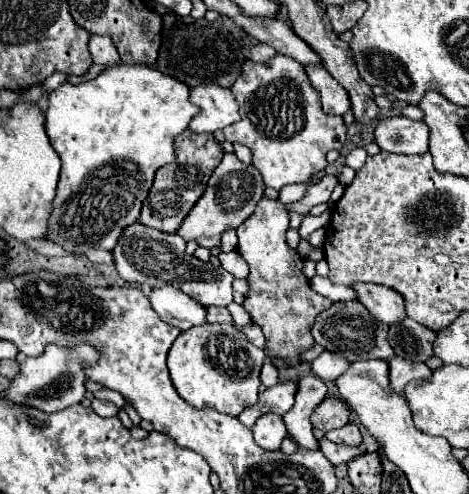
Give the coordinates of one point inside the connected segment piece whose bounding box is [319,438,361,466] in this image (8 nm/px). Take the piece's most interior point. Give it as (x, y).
(337, 453)

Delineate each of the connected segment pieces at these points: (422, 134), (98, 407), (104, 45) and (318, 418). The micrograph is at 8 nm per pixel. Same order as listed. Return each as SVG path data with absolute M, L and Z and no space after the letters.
M405 116L379 120L375 128L375 140L381 150L393 154L427 154L429 152L429 126L421 120L409 120Z
M93 400L93 410L99 414L99 416L117 416L117 412L119 412L119 408L113 404L113 402L109 402L109 400Z
M91 36L89 38L89 52L95 64L113 66L119 64L119 54L115 52L115 44L111 44L109 36Z
M329 396L327 400L323 400L323 404L319 404L311 416L311 422L317 430L329 432L335 428L341 428L349 422L351 418L351 410L347 408L347 404L341 398L333 398Z

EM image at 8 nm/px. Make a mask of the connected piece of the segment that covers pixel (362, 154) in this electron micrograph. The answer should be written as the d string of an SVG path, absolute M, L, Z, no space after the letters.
M357 148L355 152L351 152L347 156L347 166L351 166L353 170L361 170L365 166L365 162L367 162L367 152L363 148Z

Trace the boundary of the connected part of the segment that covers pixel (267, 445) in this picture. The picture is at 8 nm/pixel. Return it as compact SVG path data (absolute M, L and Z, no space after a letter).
M263 414L257 418L253 430L255 442L265 450L277 450L287 436L287 426L279 414Z

